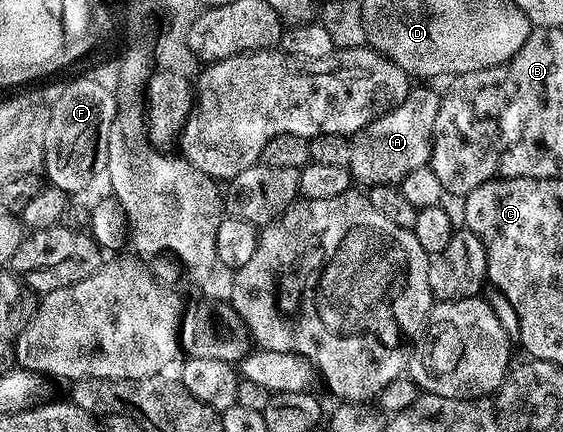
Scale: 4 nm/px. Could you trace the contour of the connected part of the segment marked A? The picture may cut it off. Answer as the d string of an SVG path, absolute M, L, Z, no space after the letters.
M414 85L403 104L352 135L353 148L348 168L350 175L362 182L362 187L400 184L407 172L415 172L415 168L429 165L429 157L433 154L433 133L442 100L442 95L436 94L429 86L432 85Z

